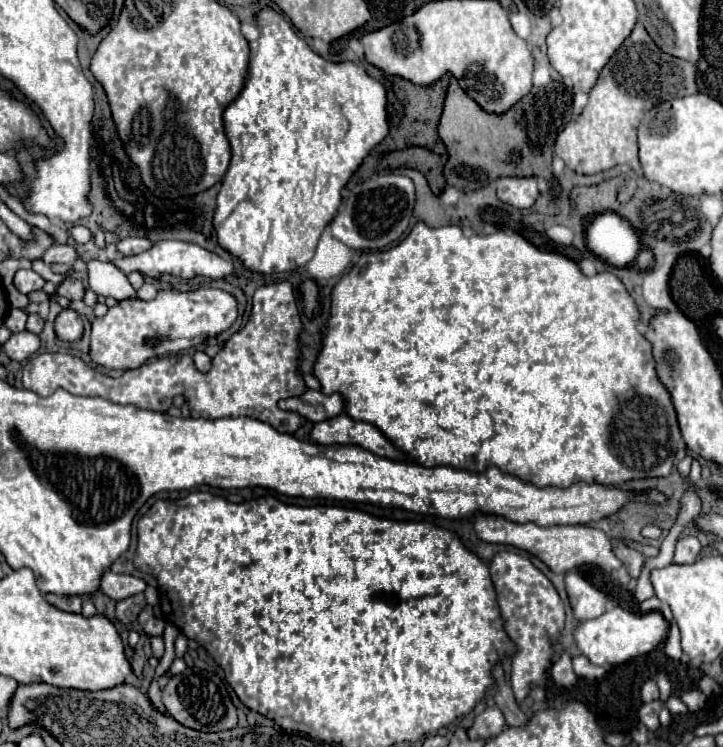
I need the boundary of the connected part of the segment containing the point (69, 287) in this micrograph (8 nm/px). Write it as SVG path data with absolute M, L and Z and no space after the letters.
M66 277L60 285L58 285L58 295L66 297L66 299L82 299L84 297L84 285L74 279L74 277Z

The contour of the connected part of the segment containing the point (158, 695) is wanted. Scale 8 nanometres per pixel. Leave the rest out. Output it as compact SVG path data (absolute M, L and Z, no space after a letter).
M158 677L152 679L150 689L148 689L148 697L150 697L150 703L154 705L154 709L166 715L166 707L164 707L164 703L162 703L162 689L160 689L160 685L158 685Z

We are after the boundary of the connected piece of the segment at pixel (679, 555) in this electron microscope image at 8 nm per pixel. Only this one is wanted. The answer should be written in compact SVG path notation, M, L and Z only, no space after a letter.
M688 535L686 539L678 539L676 543L676 553L674 553L674 563L694 563L698 559L702 545L696 537Z

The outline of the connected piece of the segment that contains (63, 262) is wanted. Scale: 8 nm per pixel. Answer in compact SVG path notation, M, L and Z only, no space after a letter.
M54 243L42 257L44 263L48 263L52 267L52 271L56 273L68 273L72 269L72 263L78 259L78 251L72 245L58 245Z

